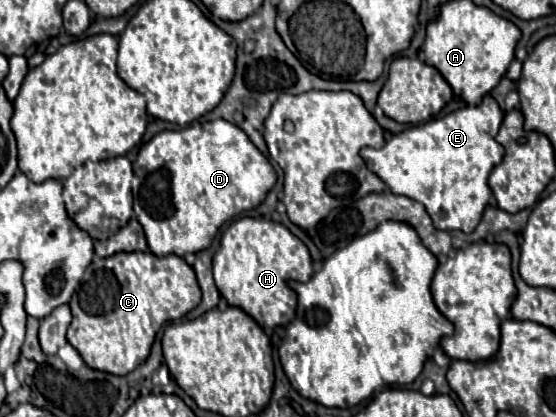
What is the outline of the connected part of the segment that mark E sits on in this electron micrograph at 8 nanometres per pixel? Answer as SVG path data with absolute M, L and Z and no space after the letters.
M487 95L477 107L457 109L445 117L433 117L407 127L393 135L381 149L365 147L361 149L361 157L391 191L423 203L437 229L471 233L491 199L487 177L503 159L503 147L495 141L501 121L503 111Z

